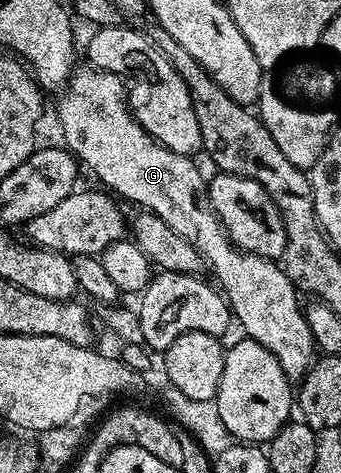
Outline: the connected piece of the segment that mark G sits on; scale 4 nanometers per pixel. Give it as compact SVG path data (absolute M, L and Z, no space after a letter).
M84 65L81 71L80 68L73 70L66 84L66 90L60 97L60 131L64 134L63 142L67 150L71 151L83 166L85 163L105 183L103 186L109 192L115 193L121 200L129 199L132 203L141 203L144 206L141 208L145 212L157 215L159 219L166 221L166 225L170 225L170 229L174 229L174 233L186 237L186 241L190 241L190 245L194 245L194 249L198 249L198 253L204 258L207 270L209 272L212 270L216 274L215 282L227 299L235 322L244 326L243 334L258 345L270 349L270 353L274 353L278 365L282 365L290 381L303 380L314 362L314 344L310 325L307 324L307 317L302 310L298 288L294 286L291 277L279 262L263 259L260 255L251 255L248 251L242 251L234 246L224 231L216 210L212 207L206 186L206 175L204 179L203 173L196 168L197 160L163 147L133 117L128 109L126 83L121 76L91 65Z

